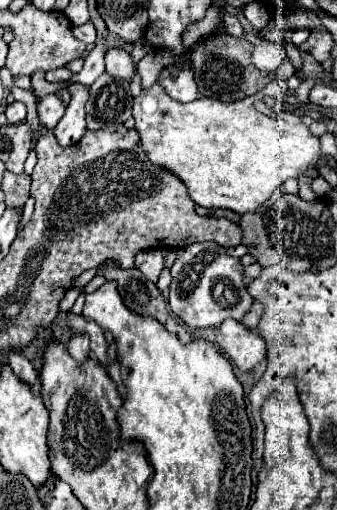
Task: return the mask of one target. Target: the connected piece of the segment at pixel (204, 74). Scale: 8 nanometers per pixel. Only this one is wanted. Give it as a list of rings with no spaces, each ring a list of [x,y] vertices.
[[[218,31],[216,35],[198,43],[194,47],[194,51],[190,53],[190,63],[194,69],[194,79],[198,83],[200,95],[212,97],[212,99],[222,99],[224,103],[232,103],[232,101],[258,93],[260,89],[264,89],[270,83],[270,79],[288,81],[296,73],[294,65],[290,63],[288,57],[282,61],[278,71],[272,75],[256,69],[252,63],[252,45],[246,39],[236,39],[236,37],[228,35],[226,31]]]

